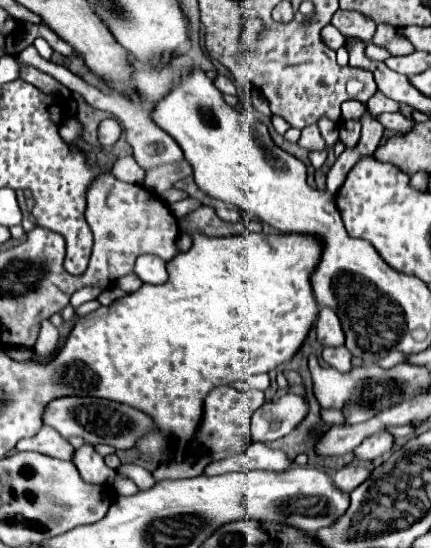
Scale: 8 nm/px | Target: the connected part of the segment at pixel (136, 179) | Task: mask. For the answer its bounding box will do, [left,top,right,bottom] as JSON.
[112,154,144,184]

